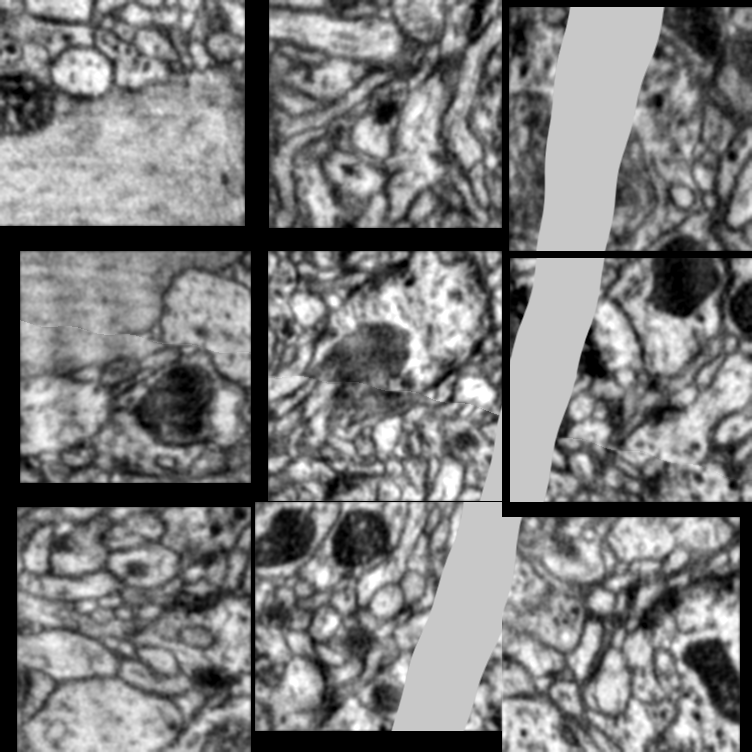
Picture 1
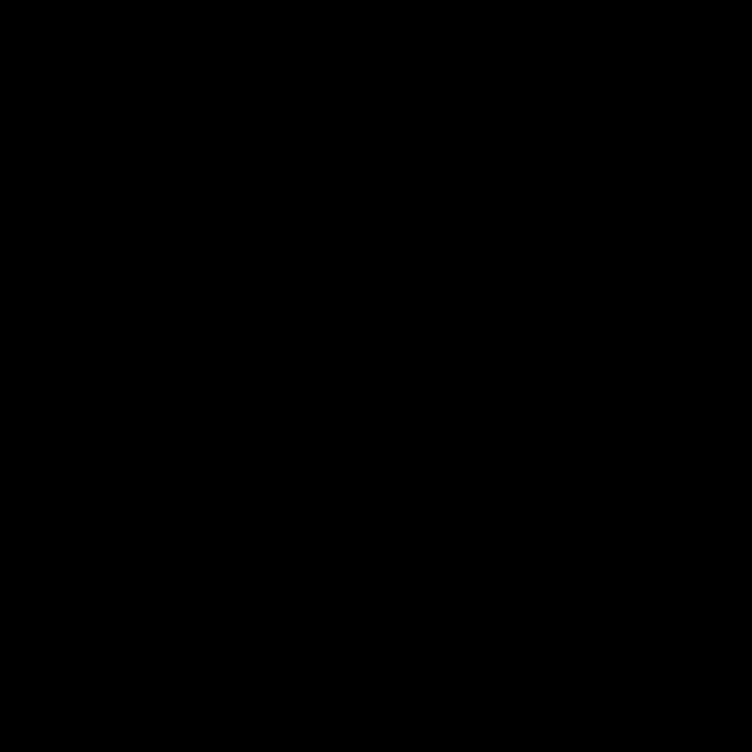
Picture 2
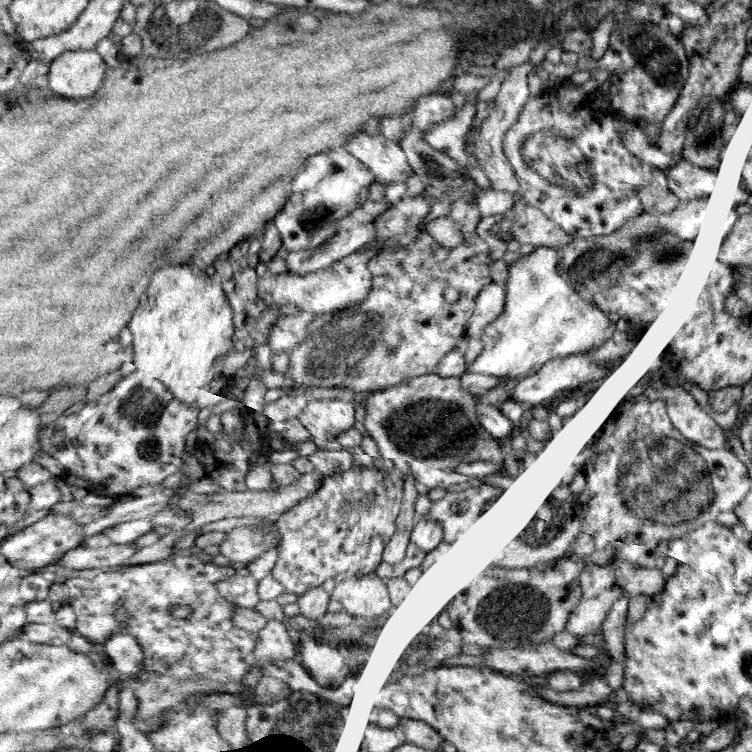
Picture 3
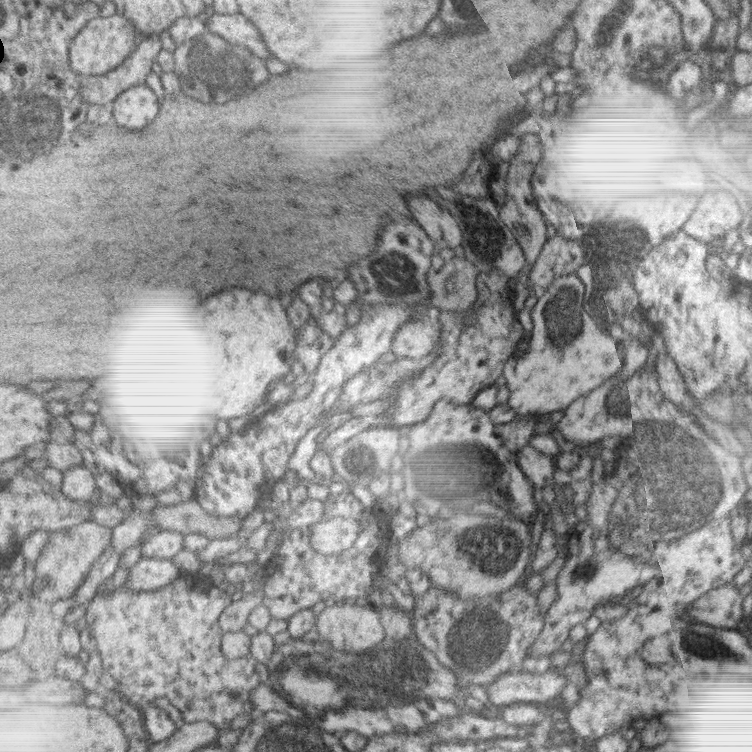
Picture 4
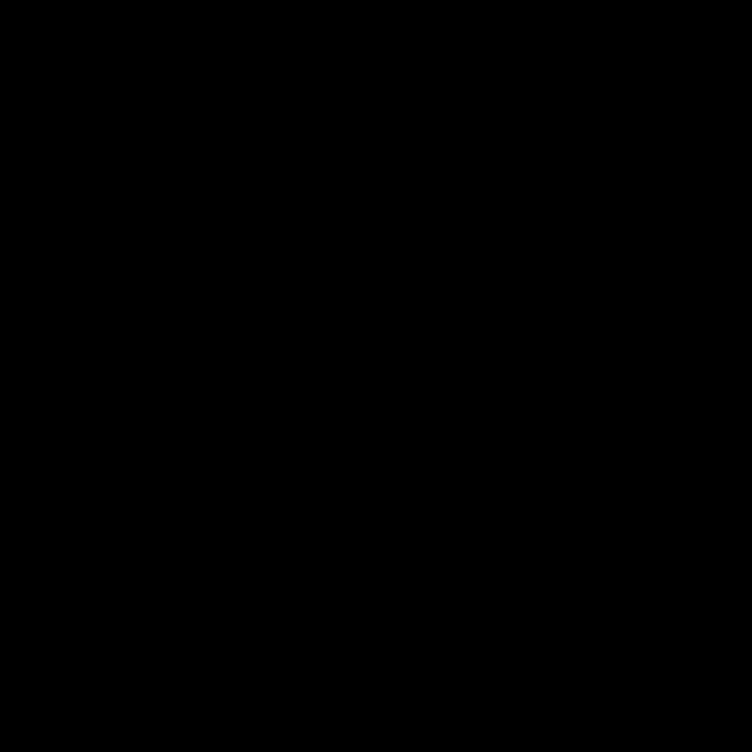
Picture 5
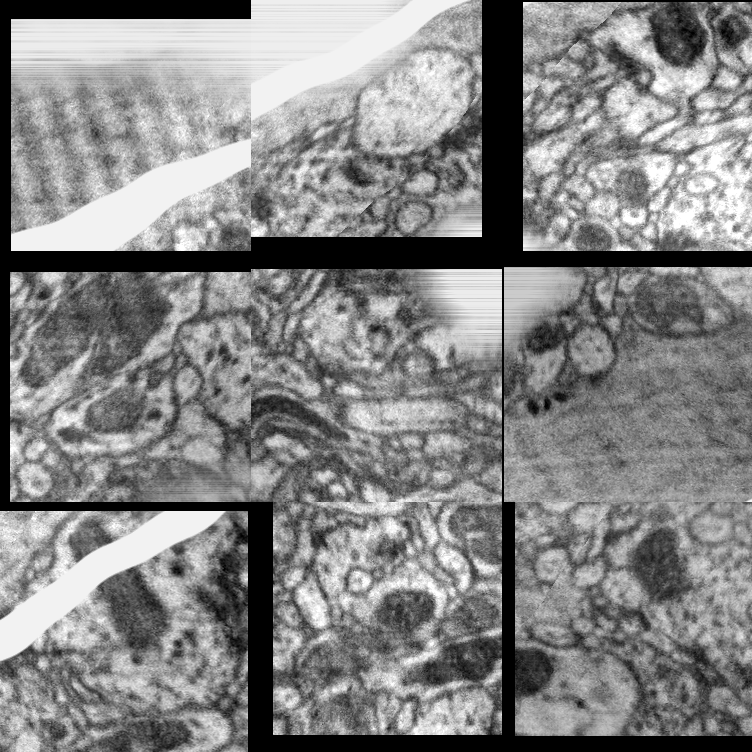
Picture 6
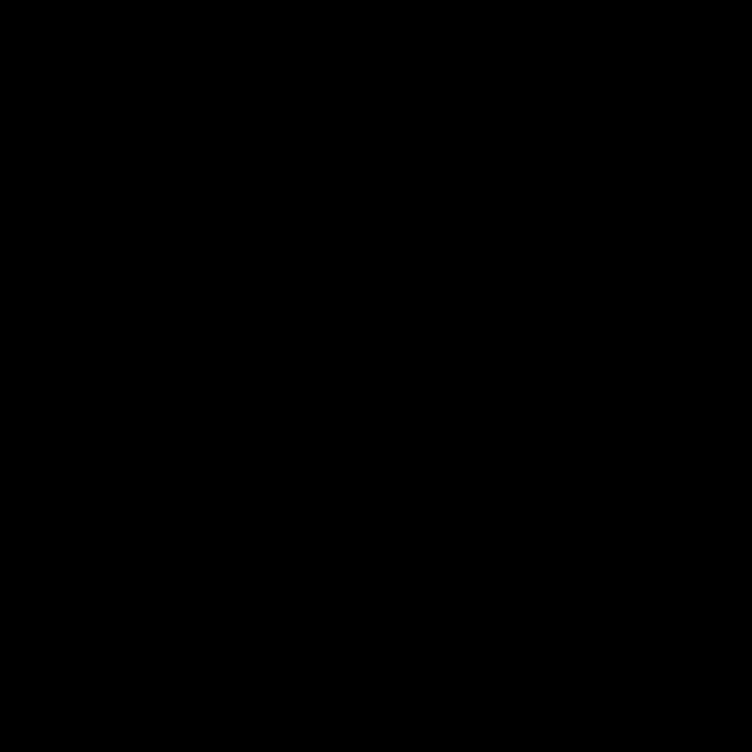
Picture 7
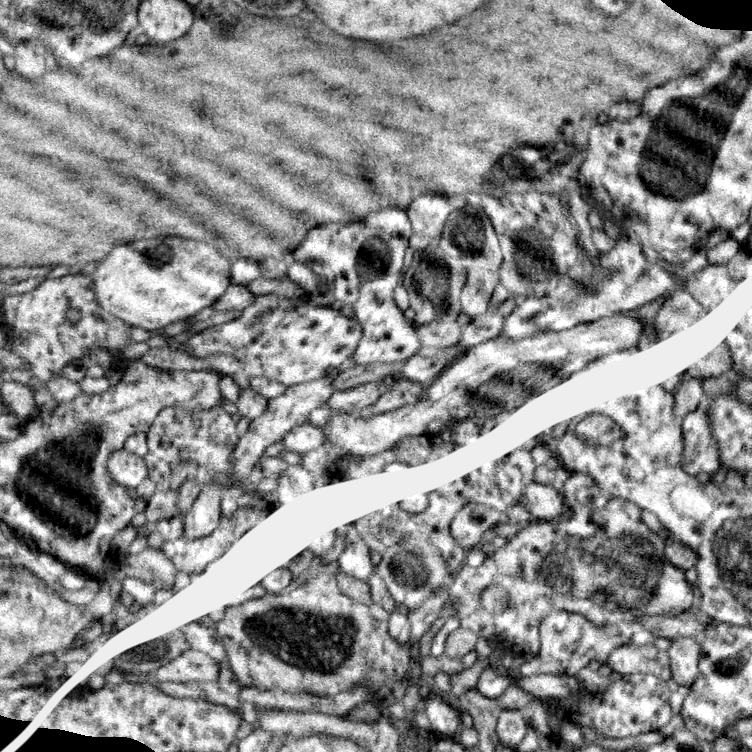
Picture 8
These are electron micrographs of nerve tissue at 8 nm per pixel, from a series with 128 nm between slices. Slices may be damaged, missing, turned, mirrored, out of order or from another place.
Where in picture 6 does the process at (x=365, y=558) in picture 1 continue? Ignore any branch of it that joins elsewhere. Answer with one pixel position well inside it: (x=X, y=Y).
(x=368, y=549)

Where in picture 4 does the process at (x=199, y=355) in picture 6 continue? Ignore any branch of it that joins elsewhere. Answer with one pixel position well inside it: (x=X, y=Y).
(x=709, y=337)

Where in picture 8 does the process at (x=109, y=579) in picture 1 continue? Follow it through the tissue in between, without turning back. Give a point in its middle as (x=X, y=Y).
(x=126, y=468)

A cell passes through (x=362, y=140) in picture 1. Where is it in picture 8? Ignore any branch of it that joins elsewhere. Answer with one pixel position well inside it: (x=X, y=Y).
(x=429, y=215)

